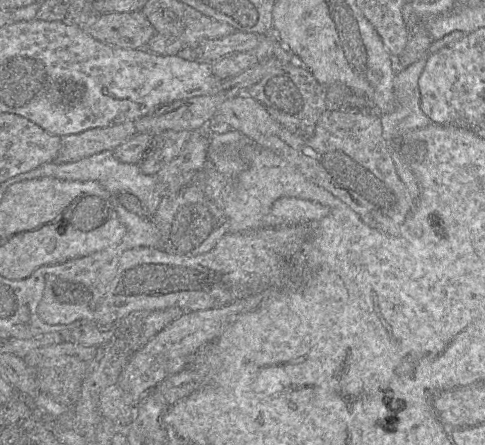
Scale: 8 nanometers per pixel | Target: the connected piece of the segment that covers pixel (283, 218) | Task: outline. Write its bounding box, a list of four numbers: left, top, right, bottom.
[264,197,329,227]

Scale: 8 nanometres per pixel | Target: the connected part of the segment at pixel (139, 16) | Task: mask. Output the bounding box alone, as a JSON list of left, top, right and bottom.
[85,11,156,49]

